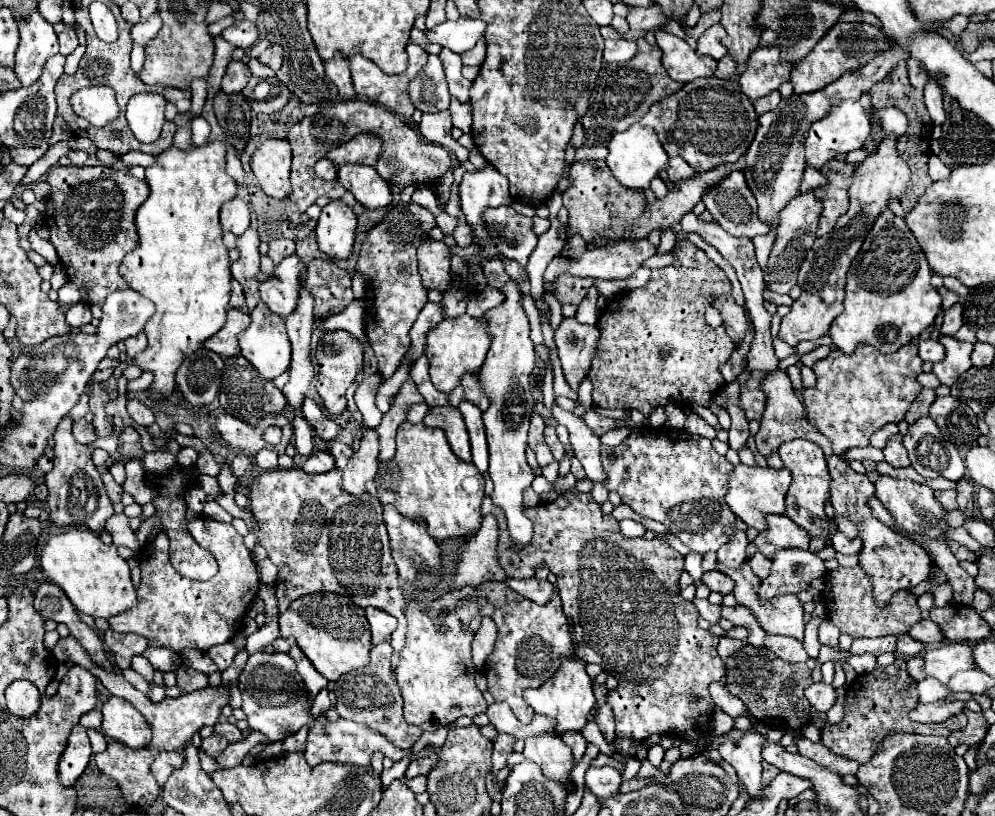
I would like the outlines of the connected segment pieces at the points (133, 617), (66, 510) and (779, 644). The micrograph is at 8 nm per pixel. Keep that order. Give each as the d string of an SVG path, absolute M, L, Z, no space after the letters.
M196 516L188 522L192 538L212 552L220 570L208 582L198 582L180 576L168 560L168 536L158 532L158 536L144 544L138 552L142 582L138 588L140 604L128 612L108 618L110 628L116 632L134 632L148 640L152 648L168 648L180 654L186 648L206 652L216 644L228 642L240 628L242 618L246 616L248 604L256 598L260 588L260 578L252 554L246 550L242 536L234 530L232 524L216 522L206 516Z
M66 416L58 424L56 434L54 434L54 452L56 452L54 454L54 468L52 468L52 472L48 472L44 476L44 484L48 486L48 498L46 498L48 508L50 508L48 520L52 524L56 524L60 528L64 528L64 526L84 526L84 528L90 528L92 532L100 534L104 530L106 520L114 514L114 508L112 508L110 498L106 496L100 472L92 464L92 450L100 448L112 455L118 449L120 444L118 435L124 430L124 424L118 416L113 417L113 423L113 436L98 438L88 446L74 440L72 418Z
M768 634L764 646L786 662L806 662L808 660L808 654L802 642L792 637Z

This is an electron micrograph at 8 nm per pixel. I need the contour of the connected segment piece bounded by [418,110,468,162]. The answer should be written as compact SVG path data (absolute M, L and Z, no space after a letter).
M438 112L438 114L424 114L418 130L422 134L422 138L426 138L428 142L440 144L444 148L448 148L458 162L466 162L468 160L468 150L462 148L452 136L450 136L450 128L452 128L452 118L450 112Z

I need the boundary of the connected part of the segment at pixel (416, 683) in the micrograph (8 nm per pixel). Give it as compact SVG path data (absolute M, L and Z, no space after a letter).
M410 600L406 606L406 618L408 618L408 634L406 634L406 646L400 652L400 664L396 668L396 682L400 684L400 694L404 700L404 720L408 724L414 724L422 730L438 730L450 722L454 722L460 716L476 716L480 712L486 712L488 704L484 702L482 692L474 684L474 662L472 662L472 638L474 634L470 632L470 620L478 612L478 606L468 600L470 604L462 604L456 612L448 614L444 622L434 622L426 610L422 610L420 600Z

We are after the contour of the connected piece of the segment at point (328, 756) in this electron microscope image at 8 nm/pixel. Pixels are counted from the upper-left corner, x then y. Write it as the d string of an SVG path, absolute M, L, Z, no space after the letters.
M340 718L338 722L328 722L326 726L322 726L320 722L316 722L310 732L308 732L308 744L306 744L306 762L310 766L318 766L322 762L342 762L342 764L354 764L354 766L368 766L370 764L370 756L372 752L382 750L386 758L390 758L392 762L402 760L406 754L410 754L408 750L400 750L394 744L390 744L384 736L380 736L378 732L366 728L364 724L352 724L352 720L344 720Z

